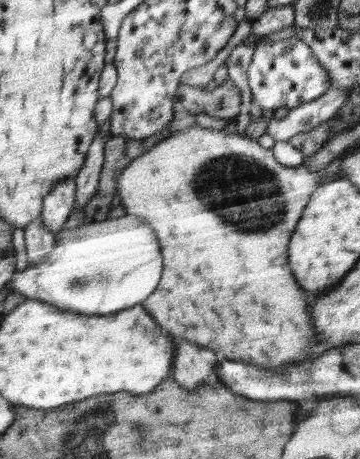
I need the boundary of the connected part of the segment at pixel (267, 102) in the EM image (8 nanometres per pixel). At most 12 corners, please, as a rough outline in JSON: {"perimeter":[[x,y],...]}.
{"perimeter":[[295,36],[256,42],[253,103],[297,108],[332,88]]}

